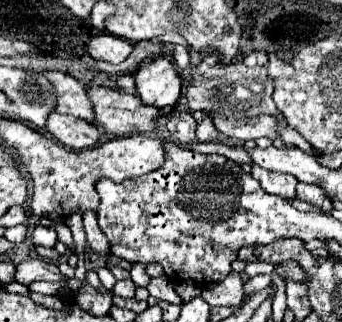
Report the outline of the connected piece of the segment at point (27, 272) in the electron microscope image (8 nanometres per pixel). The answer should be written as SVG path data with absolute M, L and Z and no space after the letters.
M42 258L36 260L24 260L16 266L16 282L28 286L34 280L46 280L46 282L62 282L68 284L68 278L64 278L56 264L44 262Z

